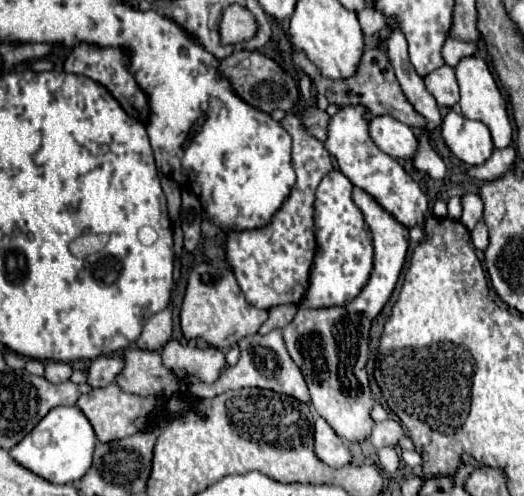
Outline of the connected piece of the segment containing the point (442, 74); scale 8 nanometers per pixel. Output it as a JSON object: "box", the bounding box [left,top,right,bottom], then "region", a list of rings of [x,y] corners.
{"box":[425,66,459,108],"region":[[[441,66],[425,76],[425,86],[439,106],[453,108],[459,102],[459,86],[455,80],[455,70],[451,66]]]}

